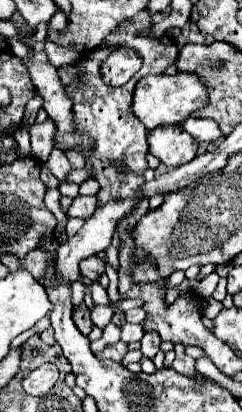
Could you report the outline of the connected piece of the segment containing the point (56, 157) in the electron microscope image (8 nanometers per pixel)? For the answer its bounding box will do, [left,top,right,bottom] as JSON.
[45,149,71,181]

